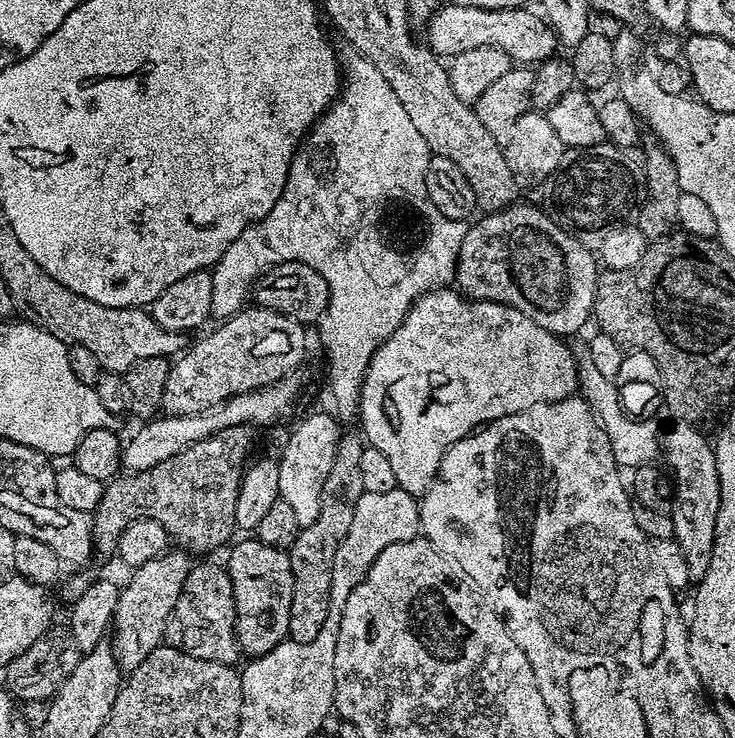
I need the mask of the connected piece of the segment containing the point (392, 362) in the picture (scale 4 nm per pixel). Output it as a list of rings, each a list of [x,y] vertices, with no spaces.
[[[452,286],[434,288],[412,303],[412,309],[408,311],[404,319],[404,325],[398,330],[394,330],[392,337],[385,340],[380,349],[373,354],[372,361],[368,363],[368,368],[364,372],[363,384],[360,388],[358,424],[362,429],[362,435],[371,447],[382,450],[382,454],[386,454],[386,459],[389,460],[390,466],[394,470],[397,483],[410,488],[413,495],[423,495],[427,491],[427,485],[432,483],[450,445],[491,421],[509,416],[521,408],[532,408],[535,404],[541,403],[538,396],[544,390],[544,380],[542,380],[544,354],[542,354],[540,346],[542,346],[548,331],[549,329],[538,326],[527,314],[518,311],[517,308],[511,308],[509,304],[501,304],[495,300],[473,302]]]

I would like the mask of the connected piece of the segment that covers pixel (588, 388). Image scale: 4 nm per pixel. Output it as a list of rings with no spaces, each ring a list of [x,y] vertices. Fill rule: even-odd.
[[[587,354],[578,360],[578,392],[582,399],[596,411],[596,417],[606,430],[606,438],[610,438],[610,450],[614,450],[614,458],[621,469],[635,470],[643,464],[651,464],[662,452],[662,428],[652,418],[633,418],[622,406],[615,383],[601,374],[594,366],[593,359]]]

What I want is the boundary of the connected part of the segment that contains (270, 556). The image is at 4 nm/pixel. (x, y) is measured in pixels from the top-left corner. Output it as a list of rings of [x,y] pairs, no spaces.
[[[255,538],[240,539],[244,540],[237,539],[227,549],[226,567],[234,590],[236,641],[241,653],[251,658],[274,650],[287,637],[294,578],[285,549],[266,546],[266,542]]]

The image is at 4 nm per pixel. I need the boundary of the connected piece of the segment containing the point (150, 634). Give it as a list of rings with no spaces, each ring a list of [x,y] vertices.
[[[166,550],[158,558],[131,569],[132,577],[120,589],[116,612],[112,615],[110,647],[116,655],[121,673],[133,672],[155,648],[164,644],[166,622],[184,592],[184,583],[190,574],[194,560],[183,550]]]

